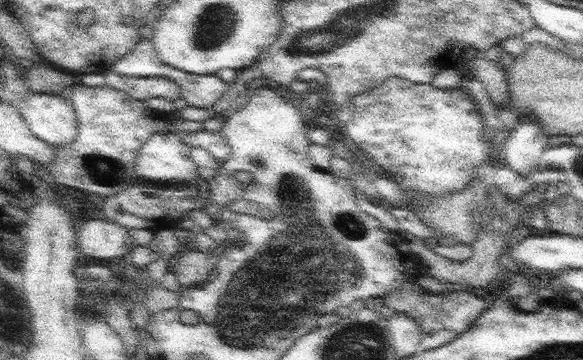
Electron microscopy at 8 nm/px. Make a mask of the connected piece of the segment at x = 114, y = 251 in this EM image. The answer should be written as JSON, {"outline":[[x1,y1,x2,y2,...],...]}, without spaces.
{"outline":[[86,219,78,231,77,244,82,256,100,260,127,258,136,246,128,227,106,219]]}

